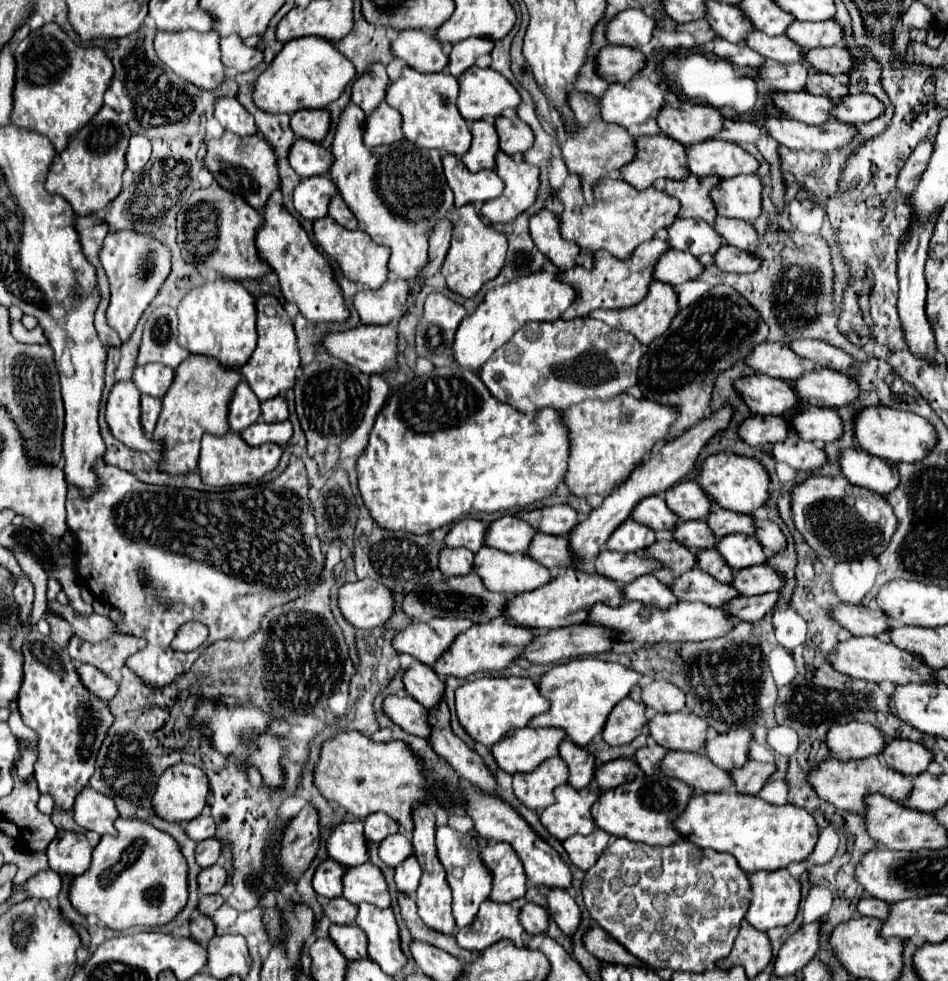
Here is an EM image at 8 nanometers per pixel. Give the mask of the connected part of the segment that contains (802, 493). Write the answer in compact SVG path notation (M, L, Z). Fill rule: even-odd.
M813 475L797 483L791 491L791 511L793 511L793 523L797 531L803 535L803 539L809 543L809 547L817 555L833 557L835 561L841 561L841 559L855 561L857 557L869 557L869 555L877 557L889 545L889 539L893 537L893 531L897 529L897 519L893 515L893 509L883 495L851 485L843 477Z

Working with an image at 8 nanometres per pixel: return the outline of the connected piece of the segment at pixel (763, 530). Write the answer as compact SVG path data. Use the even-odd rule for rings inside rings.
M755 519L755 537L761 543L761 547L769 551L781 551L785 549L785 537L779 531L779 525L769 519Z

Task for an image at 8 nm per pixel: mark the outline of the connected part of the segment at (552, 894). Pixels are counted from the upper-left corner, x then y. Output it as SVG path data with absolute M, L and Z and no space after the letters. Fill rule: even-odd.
M549 887L545 889L545 899L547 899L547 909L553 917L553 921L559 925L559 929L565 935L575 933L579 921L581 921L581 911L573 897L569 895L567 889L559 887Z

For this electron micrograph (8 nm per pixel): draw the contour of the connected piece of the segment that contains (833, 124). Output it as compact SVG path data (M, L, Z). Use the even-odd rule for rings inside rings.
M765 119L763 129L781 145L789 149L805 151L831 151L835 147L851 143L855 127L837 121L825 121L821 125L805 125L793 119Z

